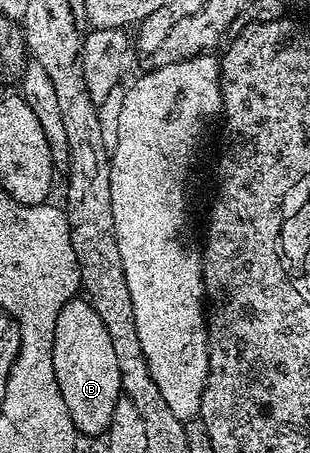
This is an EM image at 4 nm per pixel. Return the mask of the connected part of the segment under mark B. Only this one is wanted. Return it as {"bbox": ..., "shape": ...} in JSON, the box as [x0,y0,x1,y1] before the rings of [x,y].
{"bbox":[52,298,123,436],"shape":[[[85,298],[69,299],[56,317],[52,369],[56,373],[60,397],[64,397],[64,405],[68,405],[68,417],[72,417],[75,432],[79,436],[105,436],[112,421],[112,409],[116,409],[116,401],[123,398],[120,364],[116,362],[104,321],[100,321],[96,309],[92,309]]]}

